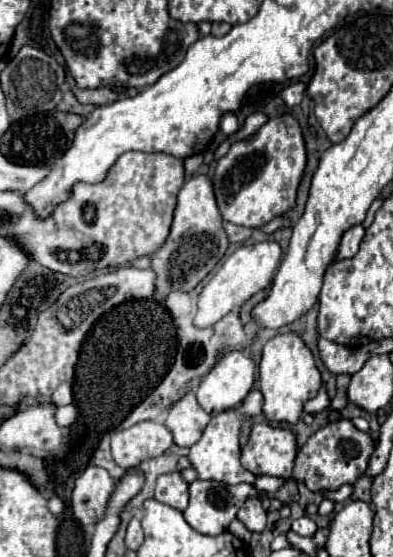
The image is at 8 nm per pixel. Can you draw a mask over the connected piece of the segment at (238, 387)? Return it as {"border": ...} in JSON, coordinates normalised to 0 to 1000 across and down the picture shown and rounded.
{"border":[[[611,628],[580,632],[560,650],[509,682],[499,718],[529,743],[550,743],[601,729],[626,715],[646,689],[646,646]]]}

